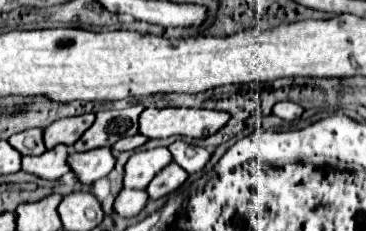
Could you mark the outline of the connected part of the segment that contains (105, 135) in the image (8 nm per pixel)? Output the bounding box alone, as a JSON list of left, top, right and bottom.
[73,104,143,152]

